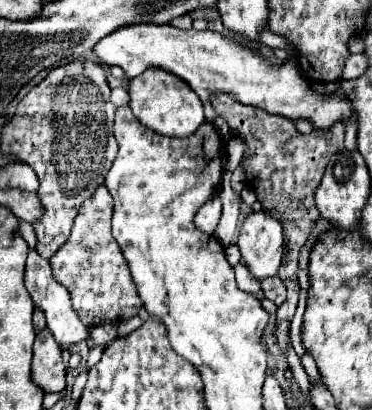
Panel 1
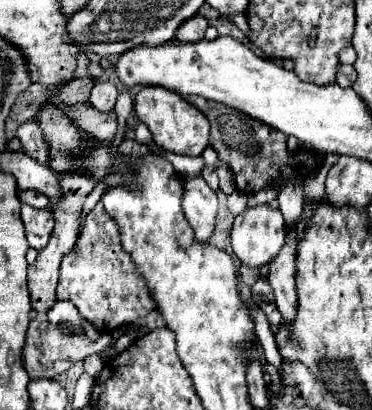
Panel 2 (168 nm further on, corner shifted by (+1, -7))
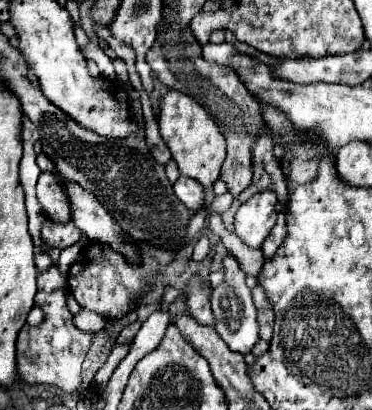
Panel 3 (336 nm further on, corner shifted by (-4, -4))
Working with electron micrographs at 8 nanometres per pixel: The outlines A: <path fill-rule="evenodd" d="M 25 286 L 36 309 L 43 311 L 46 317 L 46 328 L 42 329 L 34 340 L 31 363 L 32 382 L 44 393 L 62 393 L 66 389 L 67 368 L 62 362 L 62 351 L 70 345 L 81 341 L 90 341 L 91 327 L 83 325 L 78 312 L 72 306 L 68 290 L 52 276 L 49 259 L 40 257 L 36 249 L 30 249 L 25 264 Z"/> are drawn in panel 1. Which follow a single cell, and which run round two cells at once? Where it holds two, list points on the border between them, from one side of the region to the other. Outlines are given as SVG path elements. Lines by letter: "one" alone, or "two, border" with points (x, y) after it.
A: two, border (46, 327), (57, 343), (63, 348)

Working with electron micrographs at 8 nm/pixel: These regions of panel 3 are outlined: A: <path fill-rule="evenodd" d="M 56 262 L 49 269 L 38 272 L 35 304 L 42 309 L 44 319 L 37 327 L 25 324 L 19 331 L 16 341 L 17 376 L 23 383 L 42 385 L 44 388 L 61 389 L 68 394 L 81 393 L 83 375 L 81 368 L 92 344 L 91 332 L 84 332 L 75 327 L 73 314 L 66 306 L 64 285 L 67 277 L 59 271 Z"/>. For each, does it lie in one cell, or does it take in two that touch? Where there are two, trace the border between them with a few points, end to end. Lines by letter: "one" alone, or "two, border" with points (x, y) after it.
A: one

